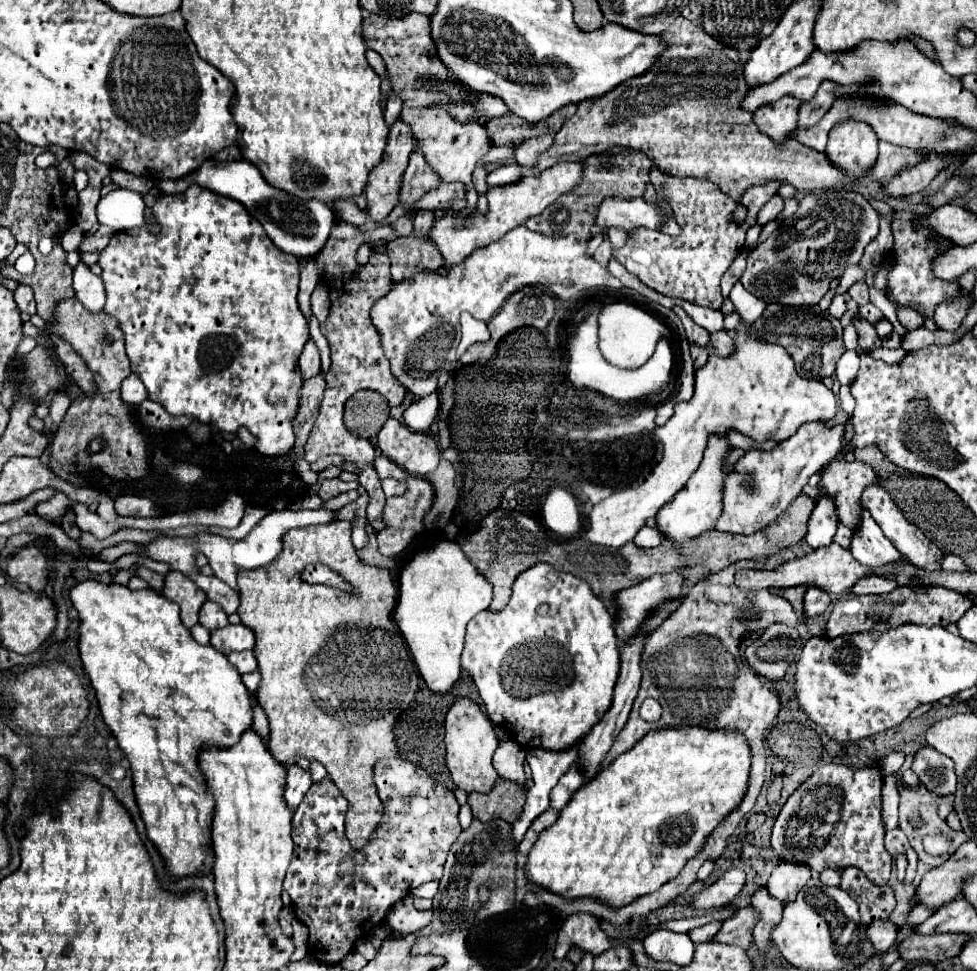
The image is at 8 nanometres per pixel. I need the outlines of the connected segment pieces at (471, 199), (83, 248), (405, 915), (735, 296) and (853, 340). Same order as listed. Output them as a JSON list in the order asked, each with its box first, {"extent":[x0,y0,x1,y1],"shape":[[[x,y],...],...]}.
[{"extent":[400,107,492,205],"shape":[[[428,107],[428,109],[402,109],[400,119],[410,127],[412,137],[420,143],[418,151],[422,151],[430,169],[444,183],[462,183],[466,187],[468,205],[478,203],[478,193],[472,183],[472,171],[476,163],[492,149],[492,143],[486,135],[486,129],[476,123],[458,123],[454,121],[444,107]]]},{"extent":[78,225,114,253],"shape":[[[100,225],[100,227],[94,231],[94,235],[90,235],[90,237],[84,235],[78,251],[80,251],[80,253],[100,253],[100,251],[108,245],[108,241],[110,241],[112,235],[114,235],[114,229],[112,229],[112,227]]]},{"extent":[386,897,432,935],"shape":[[[406,897],[394,909],[390,909],[386,921],[388,921],[388,925],[390,925],[392,931],[408,935],[412,931],[418,931],[418,929],[430,925],[430,921],[432,921],[432,909],[418,911],[412,905],[412,897]]]},{"extent":[730,283,766,323],"shape":[[[736,283],[736,285],[734,285],[734,289],[732,289],[732,293],[730,293],[730,299],[732,299],[732,303],[734,303],[740,319],[746,321],[746,323],[754,323],[754,321],[762,315],[764,307],[766,307],[766,303],[764,303],[762,299],[754,297],[752,293],[748,293],[748,291],[742,287],[742,283]]]},{"extent":[843,325,860,352],"shape":[[[848,325],[843,330],[843,342],[847,350],[855,350],[860,352],[860,347],[858,345],[858,336],[852,325]]]}]

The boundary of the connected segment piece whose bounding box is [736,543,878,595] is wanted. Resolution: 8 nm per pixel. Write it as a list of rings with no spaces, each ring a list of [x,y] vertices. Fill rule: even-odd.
[[[832,543],[828,547],[814,549],[810,555],[788,561],[788,563],[780,565],[776,571],[754,571],[754,569],[738,571],[736,587],[740,587],[740,589],[786,589],[786,587],[796,587],[796,585],[804,583],[804,585],[814,585],[818,589],[824,589],[826,593],[840,595],[844,591],[850,591],[854,587],[854,583],[860,577],[866,577],[868,573],[878,573],[878,571],[864,569],[864,565],[858,565],[858,561],[854,561],[850,551],[842,549],[838,543]]]

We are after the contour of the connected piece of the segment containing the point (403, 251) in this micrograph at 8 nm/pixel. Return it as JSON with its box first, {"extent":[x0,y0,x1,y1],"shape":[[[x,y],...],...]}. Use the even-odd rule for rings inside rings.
{"extent":[386,210,444,283],"shape":[[[420,210],[414,219],[414,233],[410,237],[398,237],[386,245],[386,255],[390,257],[392,283],[406,281],[410,271],[438,271],[444,267],[438,249],[422,237],[430,223],[434,221],[433,211]]]}

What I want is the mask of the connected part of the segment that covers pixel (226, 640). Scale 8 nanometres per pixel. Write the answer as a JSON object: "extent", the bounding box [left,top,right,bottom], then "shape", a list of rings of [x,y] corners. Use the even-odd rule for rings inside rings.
{"extent":[210,625,254,655],"shape":[[[228,625],[210,633],[210,645],[220,653],[228,655],[232,651],[248,651],[254,647],[254,633],[244,625]]]}

